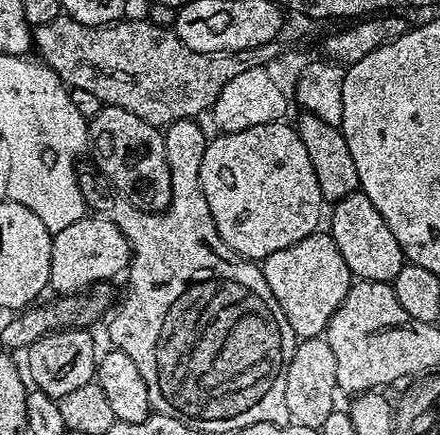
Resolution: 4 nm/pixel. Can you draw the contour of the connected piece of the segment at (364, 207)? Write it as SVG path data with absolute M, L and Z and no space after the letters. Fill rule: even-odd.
M359 191L346 195L346 199L335 202L332 209L332 226L330 232L338 251L342 251L342 259L346 259L346 267L350 267L353 278L361 281L391 282L402 271L406 258L402 247L398 247L398 239L394 239L394 231L386 227L386 219L378 215L378 207L370 203L365 193Z

